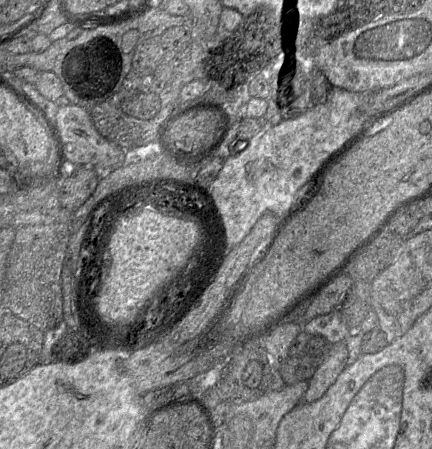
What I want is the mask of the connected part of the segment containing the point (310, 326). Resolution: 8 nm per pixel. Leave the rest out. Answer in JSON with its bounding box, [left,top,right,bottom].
[302,308,354,344]

